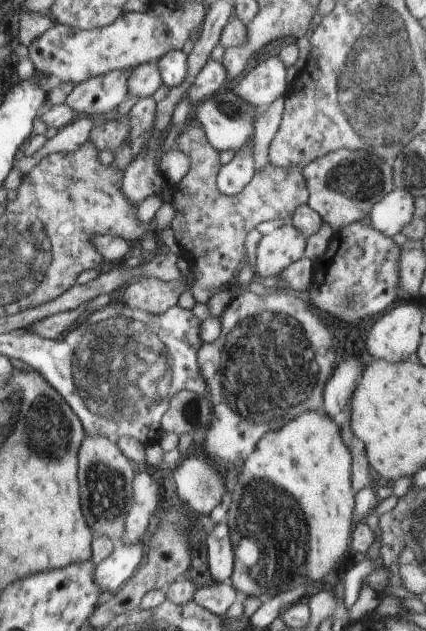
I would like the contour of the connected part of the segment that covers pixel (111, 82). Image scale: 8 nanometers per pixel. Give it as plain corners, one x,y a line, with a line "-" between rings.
115,70
75,85
65,104
76,115
109,116
127,96
128,72

